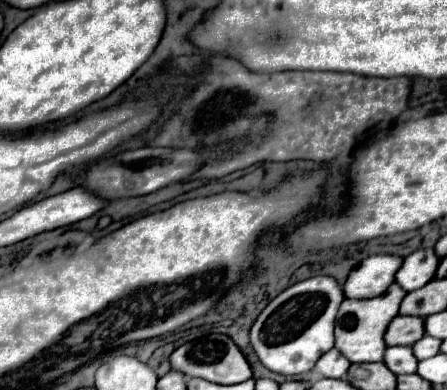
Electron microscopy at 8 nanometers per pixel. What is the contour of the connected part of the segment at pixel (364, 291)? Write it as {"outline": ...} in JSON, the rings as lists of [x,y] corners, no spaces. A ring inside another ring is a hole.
{"outline":[[[376,254],[368,256],[358,268],[348,274],[344,284],[346,298],[374,298],[384,294],[386,288],[394,282],[394,276],[402,264],[400,256]]]}

